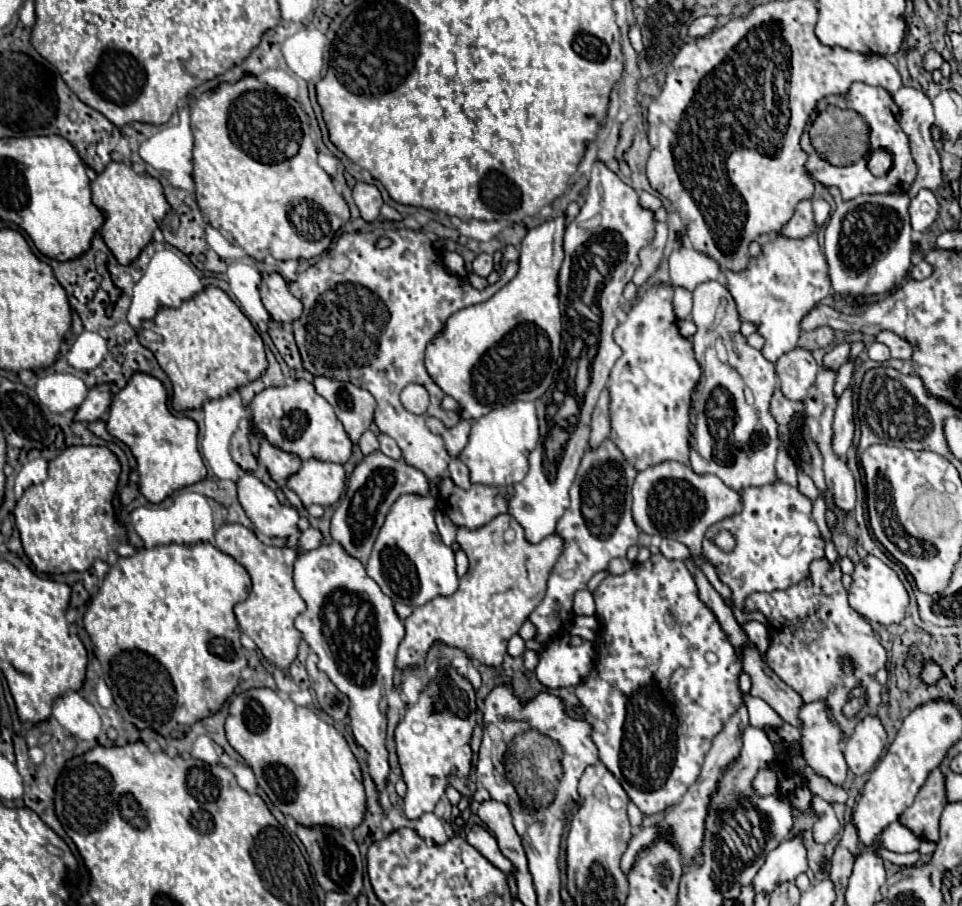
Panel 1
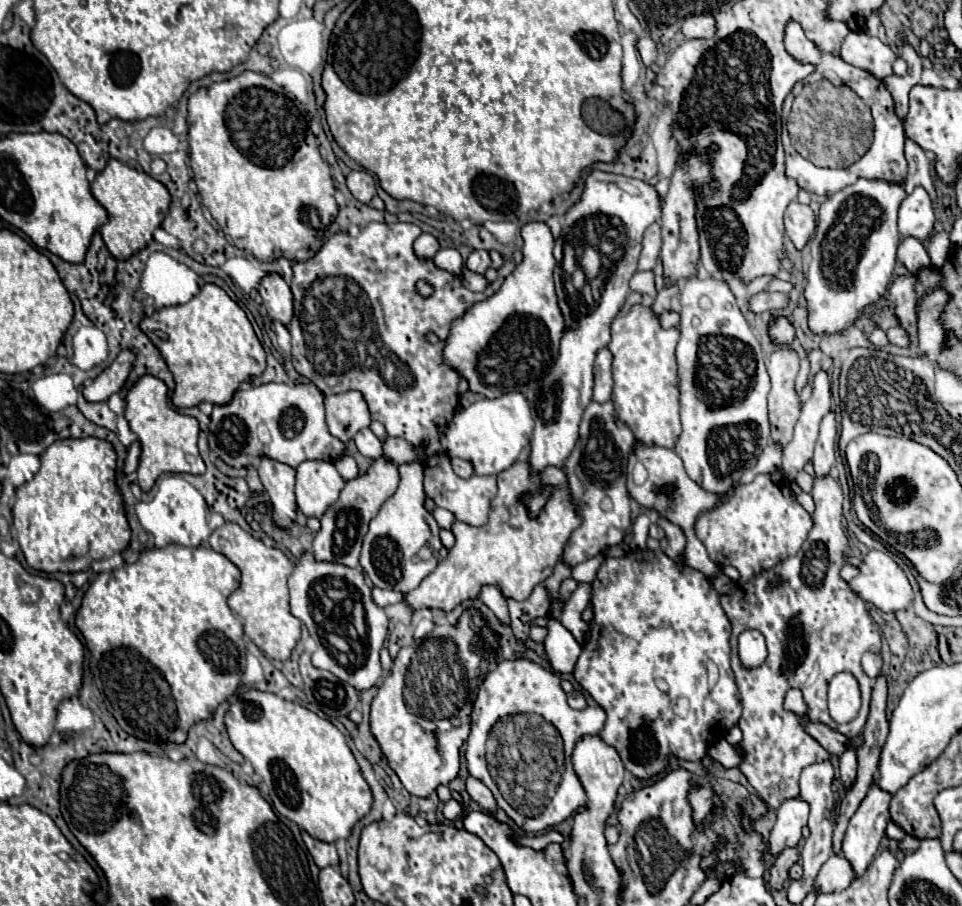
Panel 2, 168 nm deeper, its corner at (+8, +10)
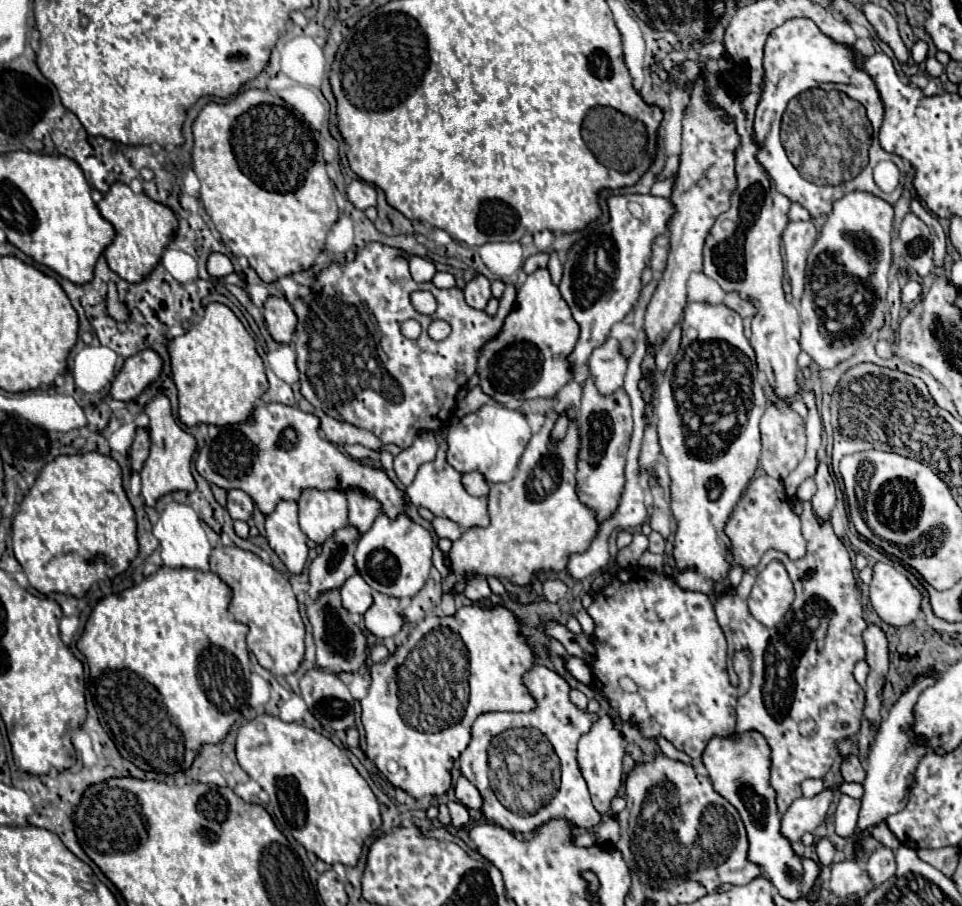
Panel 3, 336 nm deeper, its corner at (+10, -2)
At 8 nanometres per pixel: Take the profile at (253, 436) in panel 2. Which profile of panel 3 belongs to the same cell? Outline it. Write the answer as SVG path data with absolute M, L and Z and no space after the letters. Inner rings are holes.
M260 402L246 422L208 426L206 444L210 448L210 460L196 460L196 470L216 486L226 490L244 490L264 514L272 512L280 500L298 500L300 492L306 488L336 488L342 492L348 488L360 488L382 502L384 514L396 518L396 514L404 510L404 494L386 476L386 472L352 460L334 444L320 438L318 428L320 420L316 414L278 402ZM250 444L256 452L250 452Z

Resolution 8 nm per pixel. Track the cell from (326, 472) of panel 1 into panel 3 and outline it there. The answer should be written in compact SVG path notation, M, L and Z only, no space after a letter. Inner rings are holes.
M306 488L298 498L298 518L302 532L316 544L322 544L338 528L348 524L344 492Z

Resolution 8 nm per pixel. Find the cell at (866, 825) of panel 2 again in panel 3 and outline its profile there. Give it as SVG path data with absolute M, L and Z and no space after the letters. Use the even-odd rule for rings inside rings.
M918 676L914 680L914 684L910 686L910 690L906 694L900 696L900 700L890 708L888 718L880 724L880 730L876 734L876 740L870 748L868 754L868 766L866 766L866 780L864 780L864 796L862 796L862 808L860 808L860 818L858 818L858 826L856 832L852 836L852 844L854 844L854 858L862 858L864 856L864 848L860 844L862 834L868 830L874 830L880 822L886 822L886 818L890 814L900 812L906 806L908 800L908 792L910 786L914 782L912 774L916 770L918 760L926 754L926 748L922 744L914 744L912 732L910 732L910 724L912 724L912 708L918 700L918 694L930 686L934 682L934 678L928 676Z

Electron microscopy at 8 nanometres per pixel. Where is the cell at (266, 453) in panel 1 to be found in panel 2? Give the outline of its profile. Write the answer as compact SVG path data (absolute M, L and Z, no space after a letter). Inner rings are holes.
M262 458L258 464L258 474L264 484L264 490L270 498L272 520L278 528L290 530L296 522L296 498L294 498L294 470L276 460Z

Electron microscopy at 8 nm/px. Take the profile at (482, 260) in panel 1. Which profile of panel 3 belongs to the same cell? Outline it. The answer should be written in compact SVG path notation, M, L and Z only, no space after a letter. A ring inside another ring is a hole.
M482 274L474 276L466 288L464 288L464 296L466 296L466 302L472 306L472 308L478 308L478 310L484 310L486 308L486 302L490 300L492 292L490 292L490 280Z

